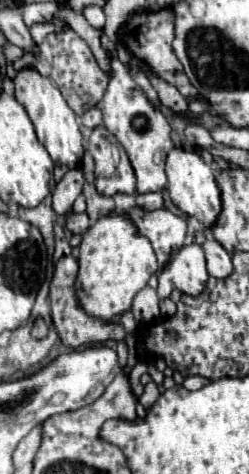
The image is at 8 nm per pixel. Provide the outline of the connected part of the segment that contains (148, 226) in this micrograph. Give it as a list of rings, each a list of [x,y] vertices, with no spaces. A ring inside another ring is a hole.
[[[130,207],[124,215],[130,217],[132,225],[138,229],[138,235],[150,239],[160,267],[168,265],[176,251],[184,245],[186,221],[168,209],[144,211],[140,207]]]

